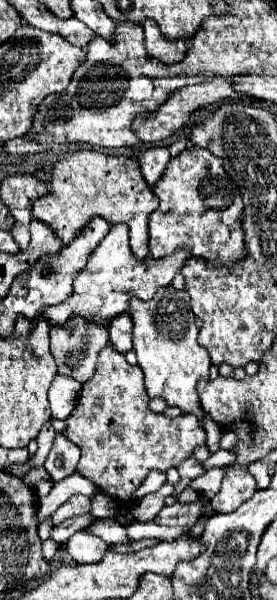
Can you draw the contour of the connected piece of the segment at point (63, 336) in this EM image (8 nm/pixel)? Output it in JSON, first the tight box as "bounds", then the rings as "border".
{"bounds":[50,322,108,382],"border":[[[72,322],[72,330],[50,330],[50,352],[56,360],[58,374],[70,376],[76,382],[86,382],[96,372],[98,352],[108,344],[108,330],[82,326]]]}

